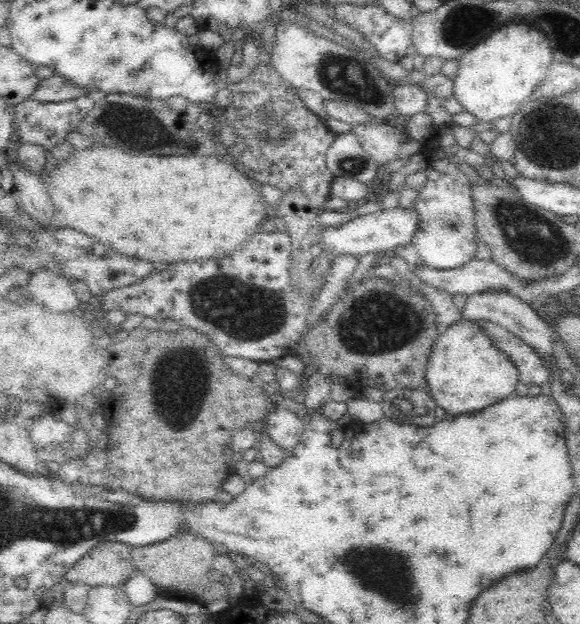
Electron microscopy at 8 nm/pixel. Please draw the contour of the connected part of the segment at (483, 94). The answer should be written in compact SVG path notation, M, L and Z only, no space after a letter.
M513 21L495 29L495 33L479 41L457 60L459 70L453 79L454 97L477 121L495 122L513 115L523 101L536 92L554 56L543 31L527 22Z

